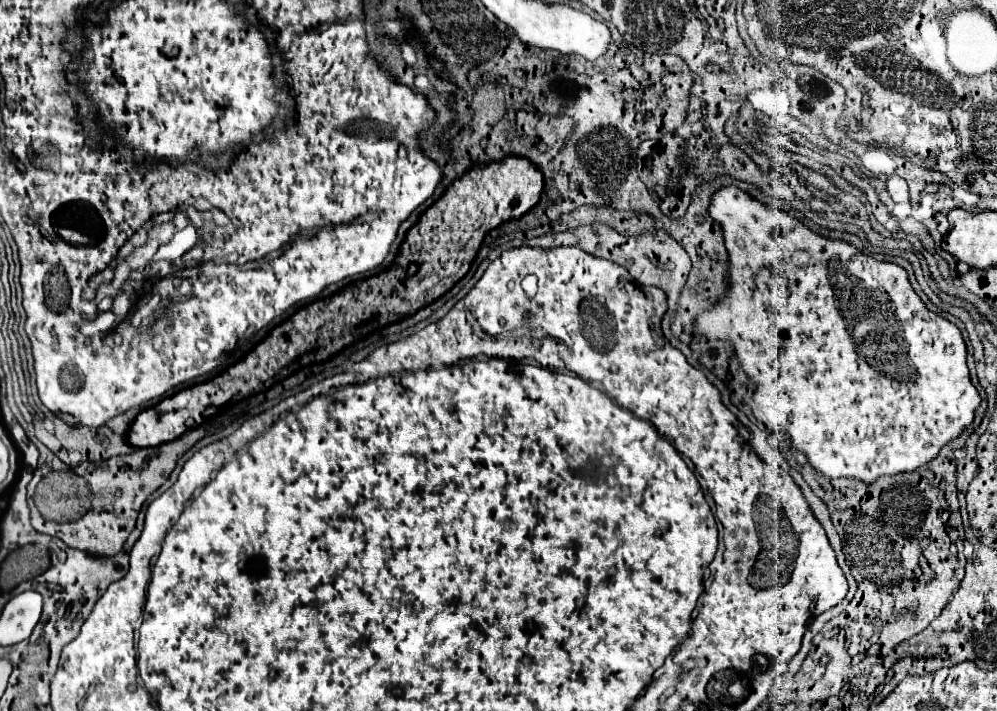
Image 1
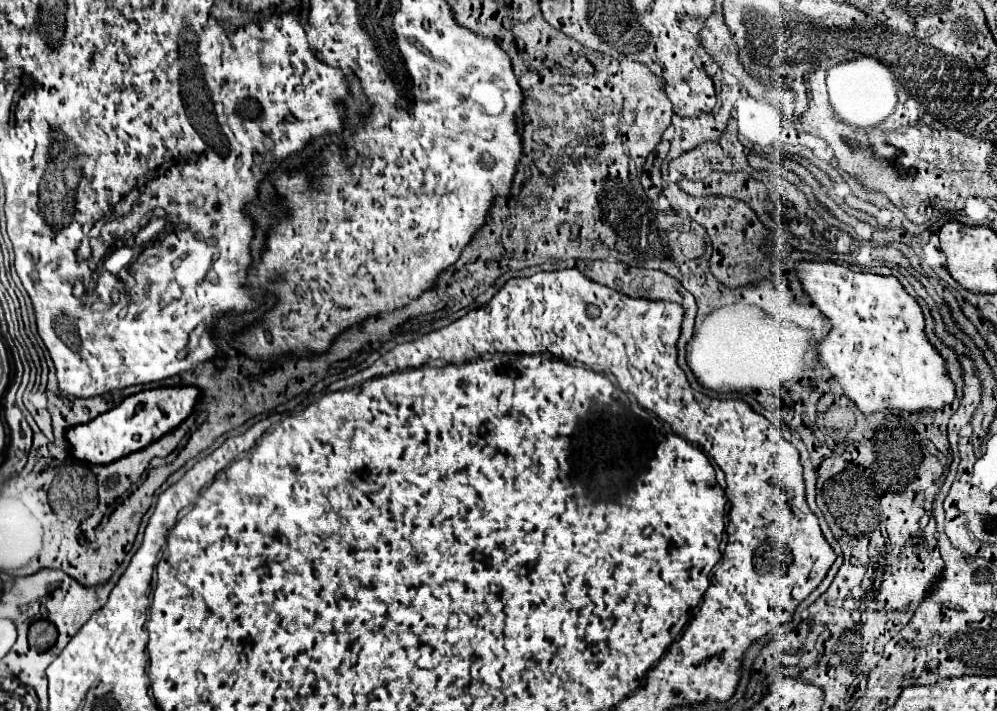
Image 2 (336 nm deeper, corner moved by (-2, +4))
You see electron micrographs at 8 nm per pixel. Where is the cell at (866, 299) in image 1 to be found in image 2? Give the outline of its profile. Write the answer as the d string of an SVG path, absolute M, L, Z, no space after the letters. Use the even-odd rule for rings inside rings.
M796 261L794 273L800 279L804 295L832 321L832 329L818 343L820 363L838 379L844 397L848 397L864 417L880 411L900 409L900 411L920 411L920 409L940 409L954 401L956 387L948 375L946 359L934 349L926 335L926 323L920 305L914 297L906 293L894 275L876 273L856 273L838 263L816 263L816 261Z

